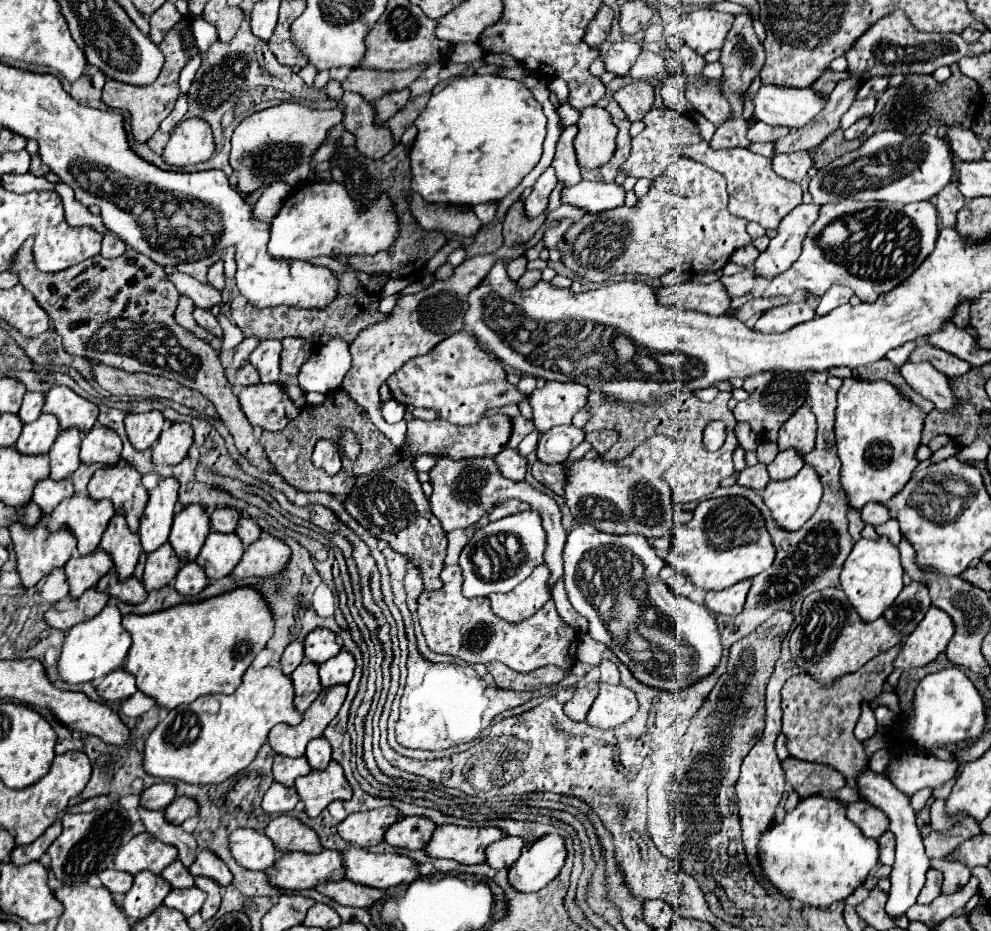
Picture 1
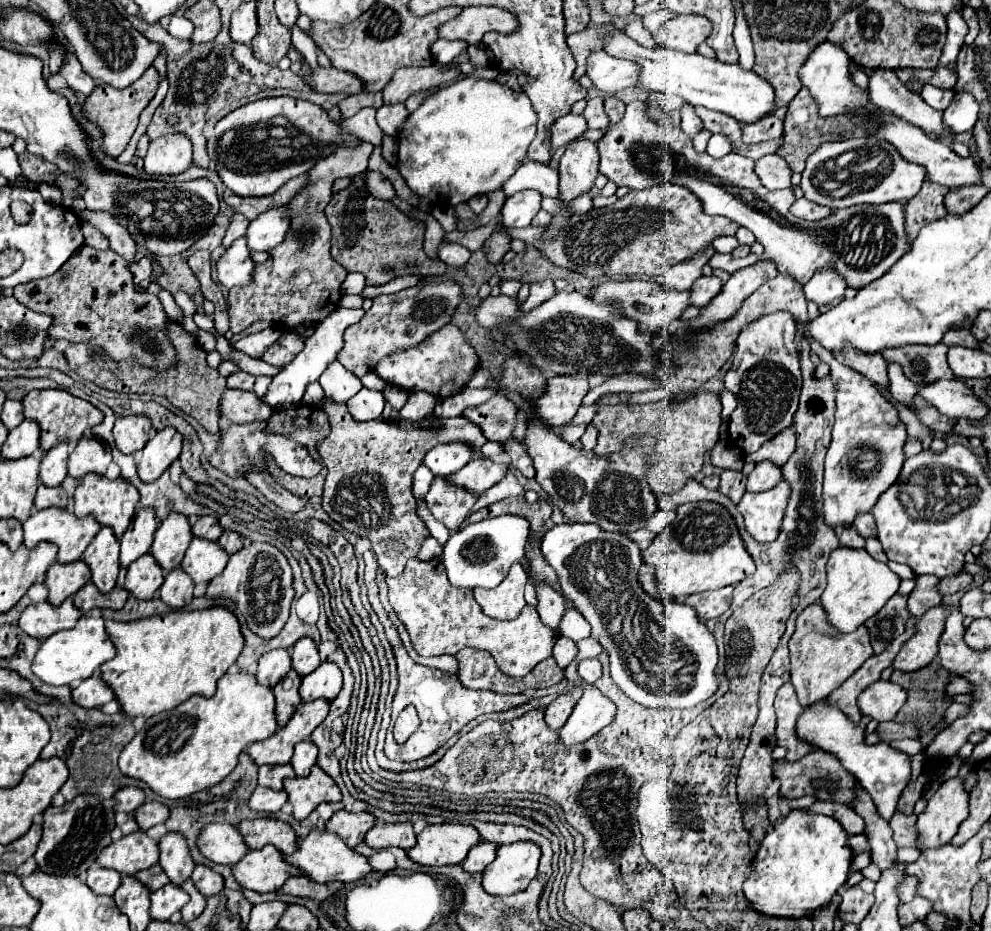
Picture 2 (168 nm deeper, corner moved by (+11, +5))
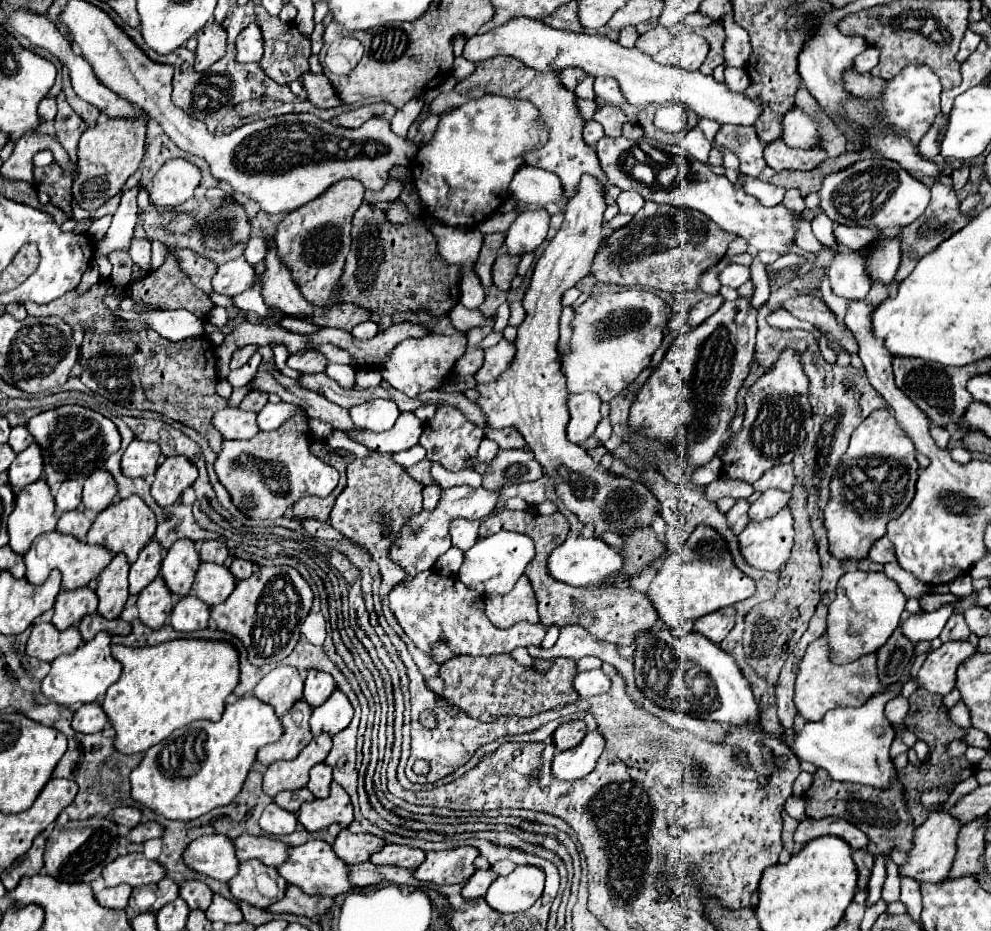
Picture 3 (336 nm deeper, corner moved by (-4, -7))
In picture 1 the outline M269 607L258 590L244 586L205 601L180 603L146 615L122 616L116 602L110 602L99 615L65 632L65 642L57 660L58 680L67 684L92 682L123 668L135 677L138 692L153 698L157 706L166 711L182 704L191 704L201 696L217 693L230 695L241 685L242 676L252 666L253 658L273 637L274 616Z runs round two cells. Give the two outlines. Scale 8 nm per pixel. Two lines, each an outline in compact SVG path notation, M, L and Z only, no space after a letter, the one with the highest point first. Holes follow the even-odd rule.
M243 586L205 601L180 603L146 615L122 616L123 628L132 636L123 669L135 677L138 692L153 698L157 706L166 711L182 704L191 704L201 696L217 693L230 695L241 685L242 676L252 666L253 658L273 637L274 616L269 607L258 590Z
M116 602L106 604L99 615L73 626L65 634L57 660L57 674L58 680L67 684L92 682L122 669L132 644L132 636L123 628L121 611Z

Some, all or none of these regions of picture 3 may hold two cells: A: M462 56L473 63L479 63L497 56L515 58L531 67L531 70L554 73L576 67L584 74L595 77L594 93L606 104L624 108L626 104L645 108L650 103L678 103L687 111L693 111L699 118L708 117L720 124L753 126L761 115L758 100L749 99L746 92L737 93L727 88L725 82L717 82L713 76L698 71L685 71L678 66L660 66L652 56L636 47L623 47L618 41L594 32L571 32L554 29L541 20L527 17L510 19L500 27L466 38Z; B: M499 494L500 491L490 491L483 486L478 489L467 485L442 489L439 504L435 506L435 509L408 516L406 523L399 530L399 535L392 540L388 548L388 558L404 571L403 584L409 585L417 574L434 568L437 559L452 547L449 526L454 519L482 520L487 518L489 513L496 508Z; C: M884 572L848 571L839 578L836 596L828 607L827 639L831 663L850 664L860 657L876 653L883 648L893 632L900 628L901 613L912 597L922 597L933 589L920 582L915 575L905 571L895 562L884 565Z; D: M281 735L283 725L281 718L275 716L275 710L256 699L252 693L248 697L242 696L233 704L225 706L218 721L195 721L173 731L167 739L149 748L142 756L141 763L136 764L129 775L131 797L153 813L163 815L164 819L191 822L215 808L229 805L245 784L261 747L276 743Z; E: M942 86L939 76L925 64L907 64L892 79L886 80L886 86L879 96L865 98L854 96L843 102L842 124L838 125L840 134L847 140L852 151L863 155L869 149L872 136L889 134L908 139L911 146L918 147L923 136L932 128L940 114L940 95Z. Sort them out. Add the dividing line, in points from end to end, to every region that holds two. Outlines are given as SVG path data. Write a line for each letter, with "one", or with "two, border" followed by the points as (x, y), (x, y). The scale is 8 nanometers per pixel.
A: two, border (596, 78), (598, 76), (612, 77), (618, 83), (623, 100), (626, 103)
B: one
C: two, border (884, 571), (897, 585), (907, 599)
D: one
E: one

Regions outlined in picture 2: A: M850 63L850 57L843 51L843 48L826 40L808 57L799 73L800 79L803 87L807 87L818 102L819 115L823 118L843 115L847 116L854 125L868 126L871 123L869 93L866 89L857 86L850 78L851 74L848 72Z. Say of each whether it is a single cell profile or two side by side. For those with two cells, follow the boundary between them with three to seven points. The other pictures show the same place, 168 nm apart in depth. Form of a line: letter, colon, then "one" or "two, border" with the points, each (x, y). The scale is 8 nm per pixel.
A: one

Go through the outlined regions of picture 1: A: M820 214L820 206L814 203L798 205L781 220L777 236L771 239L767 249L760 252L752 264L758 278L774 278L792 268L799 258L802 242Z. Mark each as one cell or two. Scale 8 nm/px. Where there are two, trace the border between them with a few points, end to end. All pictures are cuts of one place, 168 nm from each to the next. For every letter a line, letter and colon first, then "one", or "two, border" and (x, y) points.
A: one

